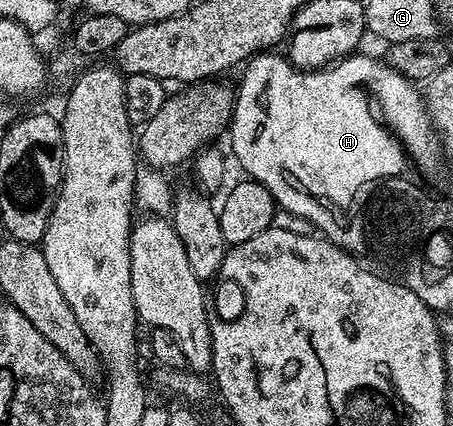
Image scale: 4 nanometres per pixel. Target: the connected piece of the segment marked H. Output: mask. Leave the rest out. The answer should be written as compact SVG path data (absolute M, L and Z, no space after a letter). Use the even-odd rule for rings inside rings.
M262 52L253 55L248 62L244 63L243 71L245 75L241 78L241 83L235 86L235 97L233 100L233 116L227 127L227 139L233 145L233 154L237 157L237 162L246 170L248 177L252 181L261 179L261 170L293 170L293 174L297 174L297 178L301 178L301 182L305 182L305 186L309 186L309 190L313 190L313 194L325 194L325 198L337 198L337 202L345 202L345 198L349 198L353 186L361 186L361 182L365 182L365 178L373 178L376 174L393 174L393 170L401 170L401 150L397 150L397 146L393 146L393 142L389 138L385 138L381 126L377 126L377 122L368 119L369 109L363 104L359 88L357 87L357 70L355 68L346 68L342 62L338 62L332 66L326 66L323 70L301 70L298 66L293 65L288 57L277 55L277 52Z

